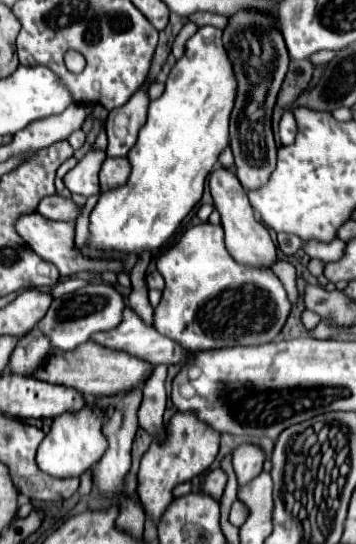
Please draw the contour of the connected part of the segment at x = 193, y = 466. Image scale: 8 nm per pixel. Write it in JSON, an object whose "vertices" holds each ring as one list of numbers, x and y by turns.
{"vertices":[[177,411,167,425,167,439,163,443,151,443,147,453,141,459,141,469,139,469,139,497,145,505,145,511,149,517,153,517,155,523,159,523,163,511,167,505,173,501,173,487,179,483,185,483,197,475,201,475,209,465,215,461,219,453,219,431,213,427,207,427,201,419,195,419,195,415,181,413]]}

